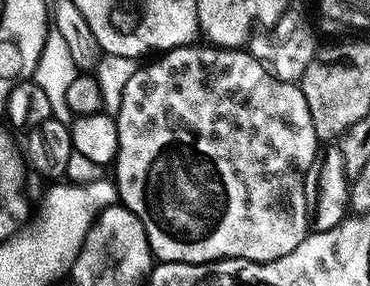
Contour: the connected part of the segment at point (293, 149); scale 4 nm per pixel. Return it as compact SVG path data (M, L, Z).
M200 46L174 47L165 51L153 58L156 59L153 63L148 63L145 67L144 64L137 66L134 77L126 81L126 89L122 89L122 105L114 112L118 129L114 182L119 202L129 207L138 221L142 221L142 229L146 229L152 254L162 263L215 263L222 259L249 259L255 263L265 263L286 257L290 249L298 249L298 245L302 245L302 241L310 234L304 182L306 173L318 154L318 140L314 133L314 121L310 117L310 105L306 105L306 97L299 85L273 75L268 64L256 58L251 50Z

